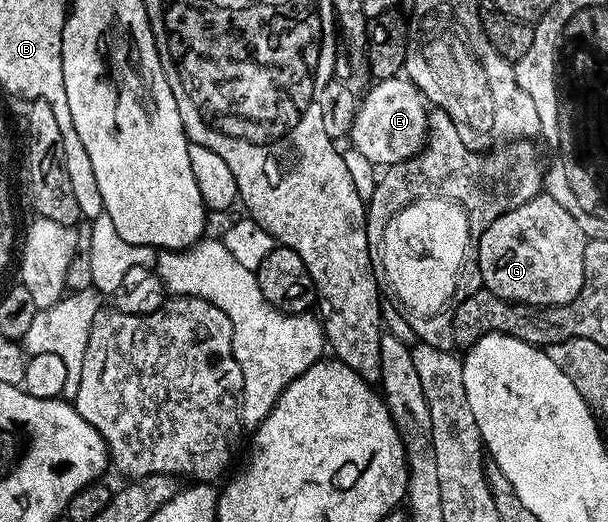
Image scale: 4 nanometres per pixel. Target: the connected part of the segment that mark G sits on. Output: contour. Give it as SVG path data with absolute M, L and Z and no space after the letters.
M540 192L532 200L504 212L488 228L476 238L476 249L479 256L480 273L483 277L483 287L492 291L509 302L518 302L522 306L536 306L549 308L563 306L580 292L584 284L584 248L587 239L584 232L580 232L580 224L572 220L572 212L568 208L560 208L556 200L545 192Z

